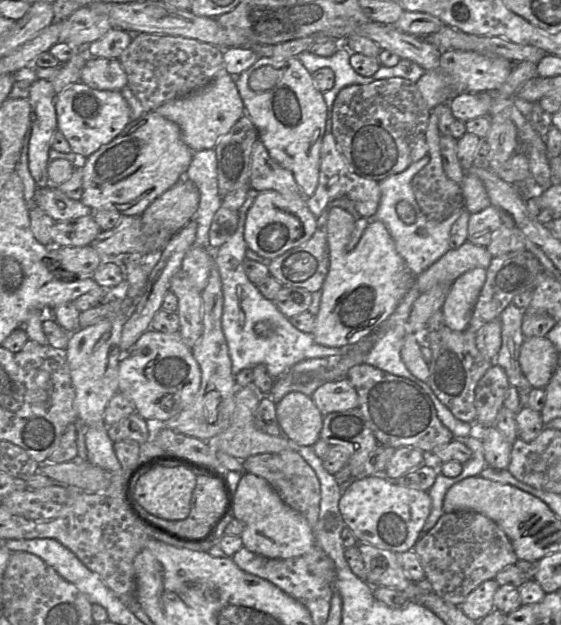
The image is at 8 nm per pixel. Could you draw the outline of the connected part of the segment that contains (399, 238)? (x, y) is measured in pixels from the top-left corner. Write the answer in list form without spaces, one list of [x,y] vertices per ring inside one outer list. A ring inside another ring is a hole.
[[[404,194],[399,200],[405,200],[412,205],[416,212],[416,221],[412,224],[404,223],[396,210],[397,218],[389,214],[390,200],[385,197],[383,203],[382,198],[380,199],[379,207],[375,213],[373,219],[382,222],[388,229],[391,237],[393,238],[397,252],[403,258],[408,269],[415,275],[419,275],[436,261],[438,261],[445,253],[447,253],[450,247],[450,231],[452,225],[459,219],[463,210],[455,211],[450,217],[444,221],[435,221],[429,219],[420,209],[416,197],[412,194]],[[424,228],[427,231],[425,237],[421,237],[417,234],[418,229]]]

